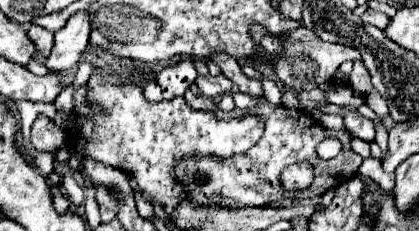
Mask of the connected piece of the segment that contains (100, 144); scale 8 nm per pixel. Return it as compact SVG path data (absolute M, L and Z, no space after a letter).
M97 67L87 83L87 105L97 107L99 113L73 113L65 129L67 143L81 157L95 159L131 175L141 187L143 197L149 203L157 201L165 215L171 215L181 201L189 199L185 185L175 175L179 161L191 157L229 159L245 153L261 139L265 127L261 117L243 117L225 123L217 119L215 111L193 109L185 97L151 103L143 95L143 85L123 79L117 73L103 73Z

